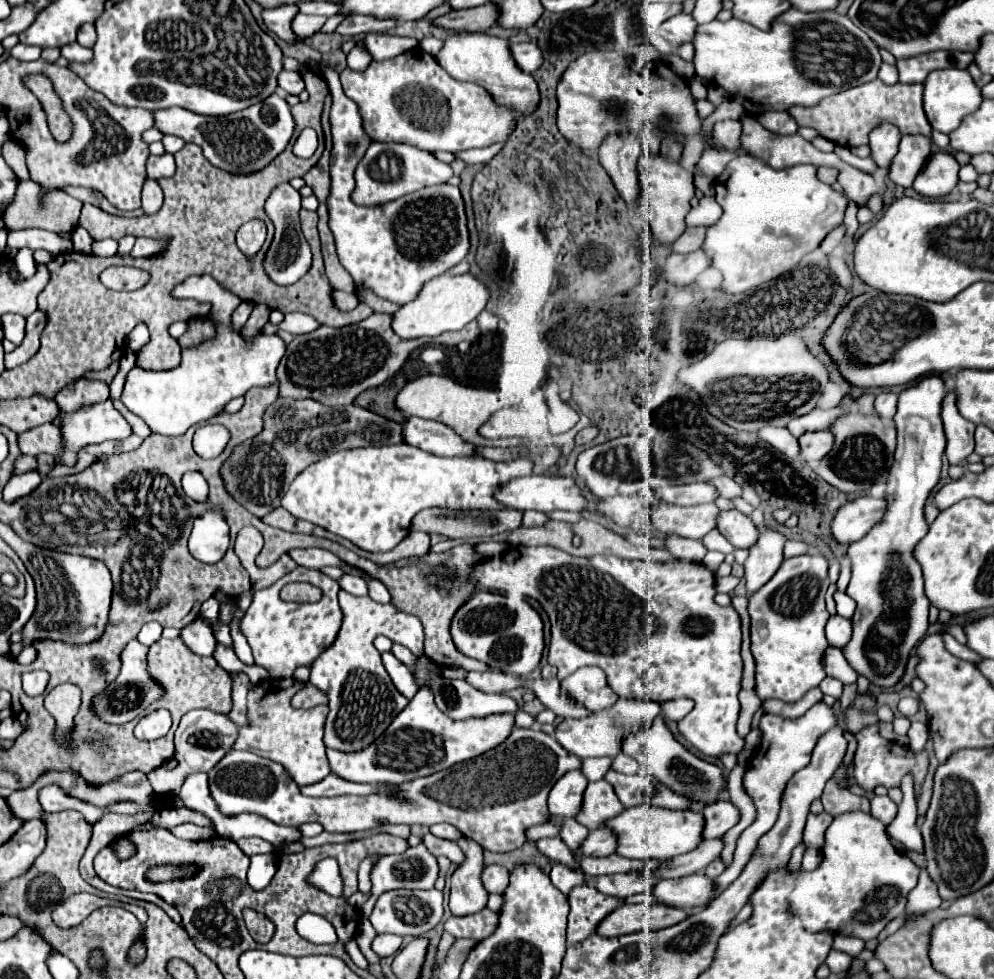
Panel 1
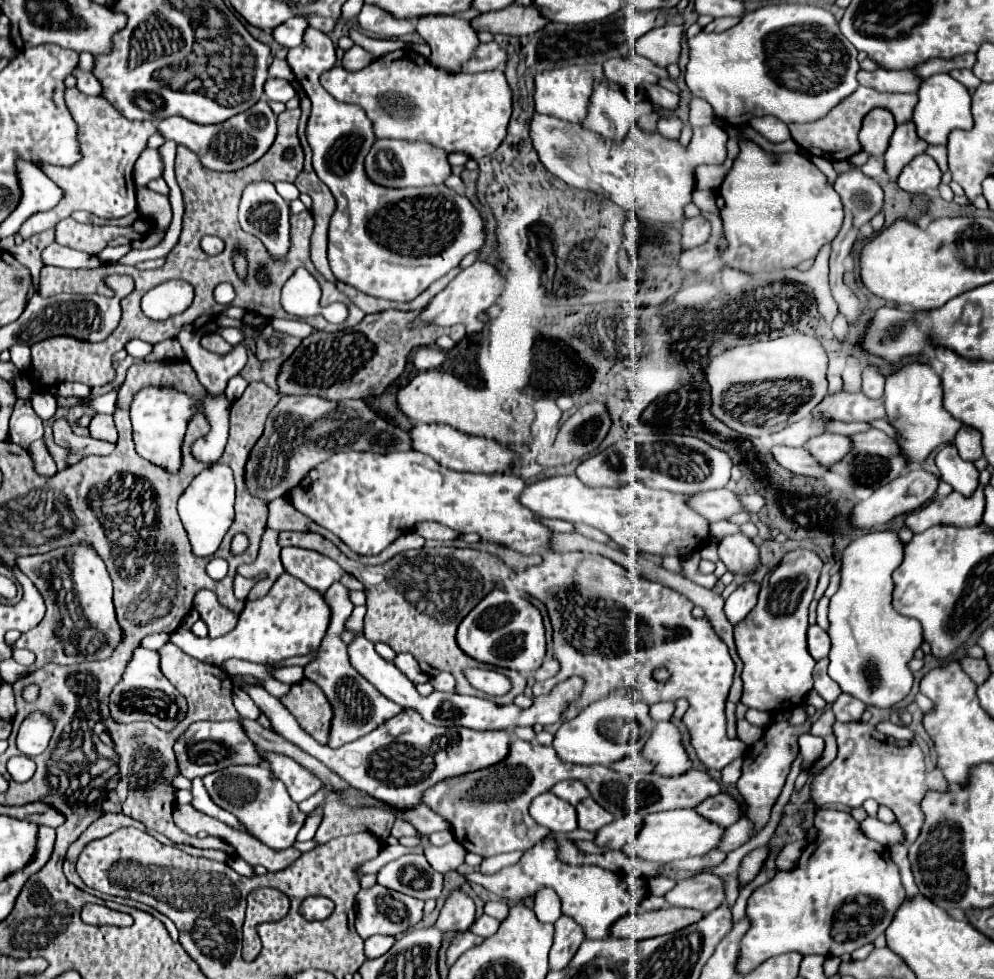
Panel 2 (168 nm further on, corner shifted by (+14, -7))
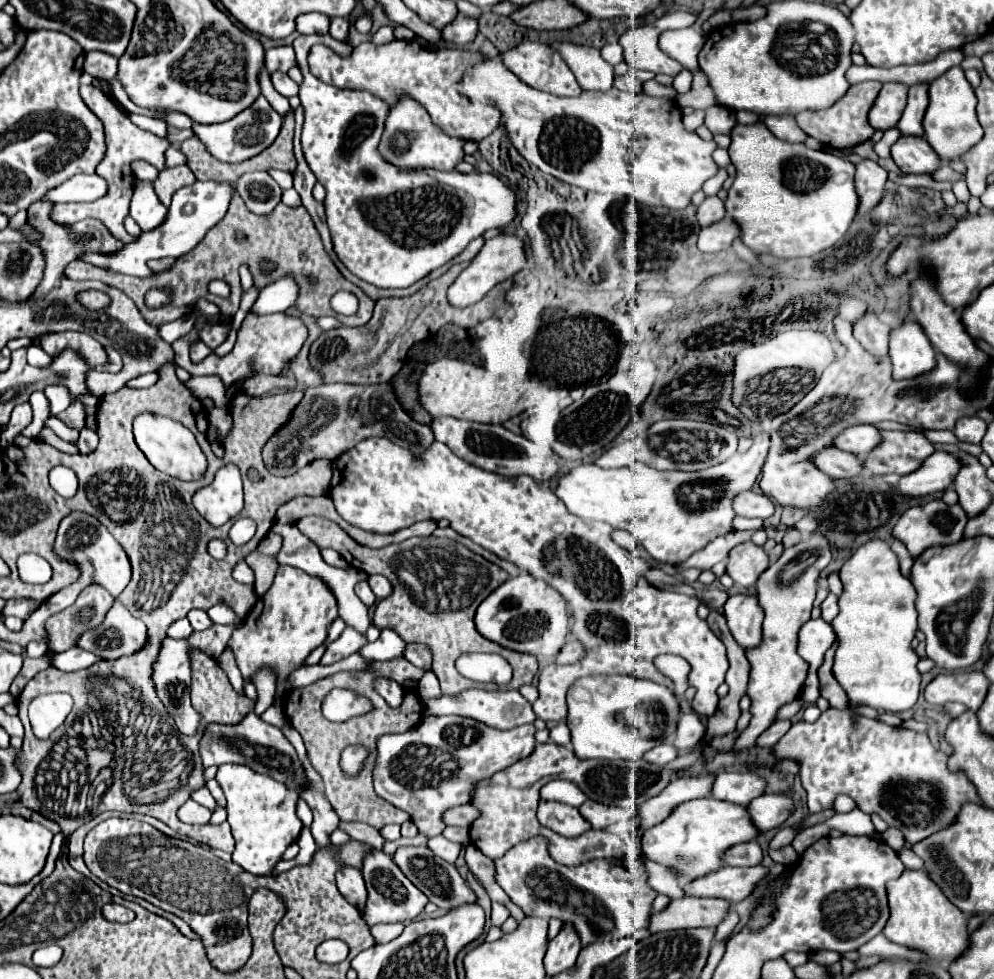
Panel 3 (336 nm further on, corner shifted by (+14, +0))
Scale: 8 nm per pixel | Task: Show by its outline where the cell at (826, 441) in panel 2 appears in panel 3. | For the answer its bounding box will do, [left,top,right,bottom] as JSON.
[832,425,880,457]

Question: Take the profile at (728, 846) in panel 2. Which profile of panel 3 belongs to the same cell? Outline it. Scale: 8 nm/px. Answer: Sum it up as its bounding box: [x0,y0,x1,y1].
[748,795,792,833]

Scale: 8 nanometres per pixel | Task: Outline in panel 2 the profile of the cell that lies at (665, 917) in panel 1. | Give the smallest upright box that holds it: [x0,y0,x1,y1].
[612,906,704,942]

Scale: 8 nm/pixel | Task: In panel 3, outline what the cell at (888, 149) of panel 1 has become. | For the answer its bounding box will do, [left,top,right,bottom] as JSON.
[868,83,908,131]

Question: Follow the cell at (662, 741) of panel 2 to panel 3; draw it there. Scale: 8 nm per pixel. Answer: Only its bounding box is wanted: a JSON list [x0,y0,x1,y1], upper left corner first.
[674,713,704,751]

